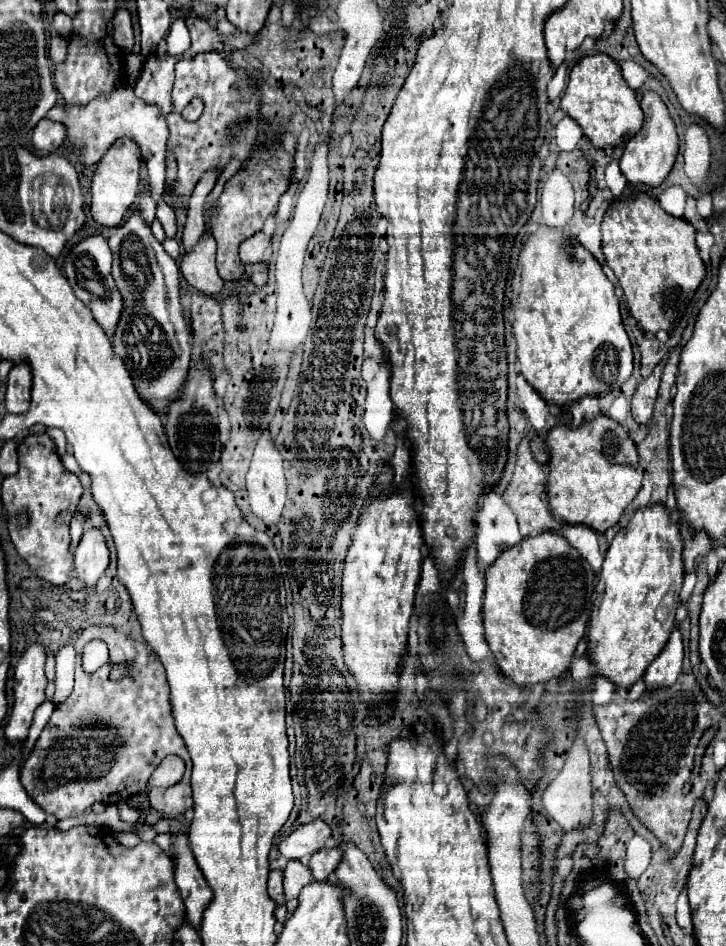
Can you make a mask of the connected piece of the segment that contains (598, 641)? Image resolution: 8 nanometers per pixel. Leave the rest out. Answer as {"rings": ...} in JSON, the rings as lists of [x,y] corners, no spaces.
{"rings":[[[652,504],[644,510],[636,510],[626,528],[622,528],[606,556],[600,578],[604,580],[604,596],[600,600],[598,616],[590,622],[586,644],[588,644],[588,660],[592,660],[596,668],[596,676],[608,678],[618,688],[630,690],[646,672],[648,664],[660,654],[664,644],[668,642],[670,632],[674,630],[674,614],[680,606],[680,588],[684,580],[682,570],[682,534],[676,524],[670,524],[670,512],[664,504]]]}

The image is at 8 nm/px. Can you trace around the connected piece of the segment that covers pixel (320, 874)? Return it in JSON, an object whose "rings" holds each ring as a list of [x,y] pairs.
{"rings":[[[332,848],[332,850],[320,850],[316,854],[312,854],[310,858],[310,870],[314,874],[314,880],[316,882],[324,882],[334,870],[336,866],[340,864],[342,860],[342,848]]]}

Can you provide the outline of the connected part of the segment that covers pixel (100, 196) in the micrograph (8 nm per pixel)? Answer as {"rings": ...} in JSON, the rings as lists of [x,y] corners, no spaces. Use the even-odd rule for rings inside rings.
{"rings":[[[118,138],[102,156],[102,160],[96,164],[94,176],[92,176],[92,202],[90,202],[90,212],[94,222],[100,226],[116,228],[120,222],[128,216],[130,208],[134,208],[138,186],[140,186],[140,167],[142,156],[140,146],[132,138]]]}

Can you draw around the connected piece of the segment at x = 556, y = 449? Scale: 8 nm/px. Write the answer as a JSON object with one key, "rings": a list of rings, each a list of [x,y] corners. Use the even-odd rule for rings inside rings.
{"rings":[[[600,414],[578,428],[552,428],[546,442],[550,448],[550,472],[546,486],[552,514],[564,524],[584,524],[600,534],[616,526],[626,506],[642,488],[644,476],[628,428]]]}

